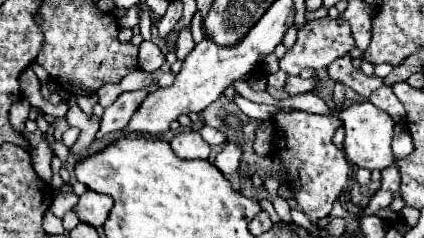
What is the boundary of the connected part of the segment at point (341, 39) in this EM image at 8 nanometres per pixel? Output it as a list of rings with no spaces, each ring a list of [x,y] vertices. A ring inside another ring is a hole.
[[[325,17],[325,19],[305,23],[305,27],[299,29],[293,49],[287,51],[287,55],[279,61],[279,65],[289,75],[299,75],[303,69],[325,69],[329,63],[333,63],[337,57],[349,53],[351,49],[355,49],[355,39],[351,35],[349,23],[343,21],[341,17],[339,19]]]

